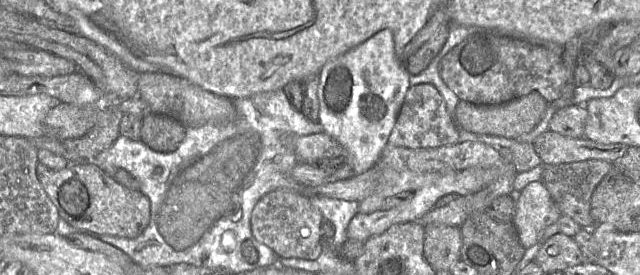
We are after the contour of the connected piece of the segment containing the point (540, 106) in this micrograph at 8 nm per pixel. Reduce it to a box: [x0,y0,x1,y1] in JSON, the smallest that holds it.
[452,92,556,144]

